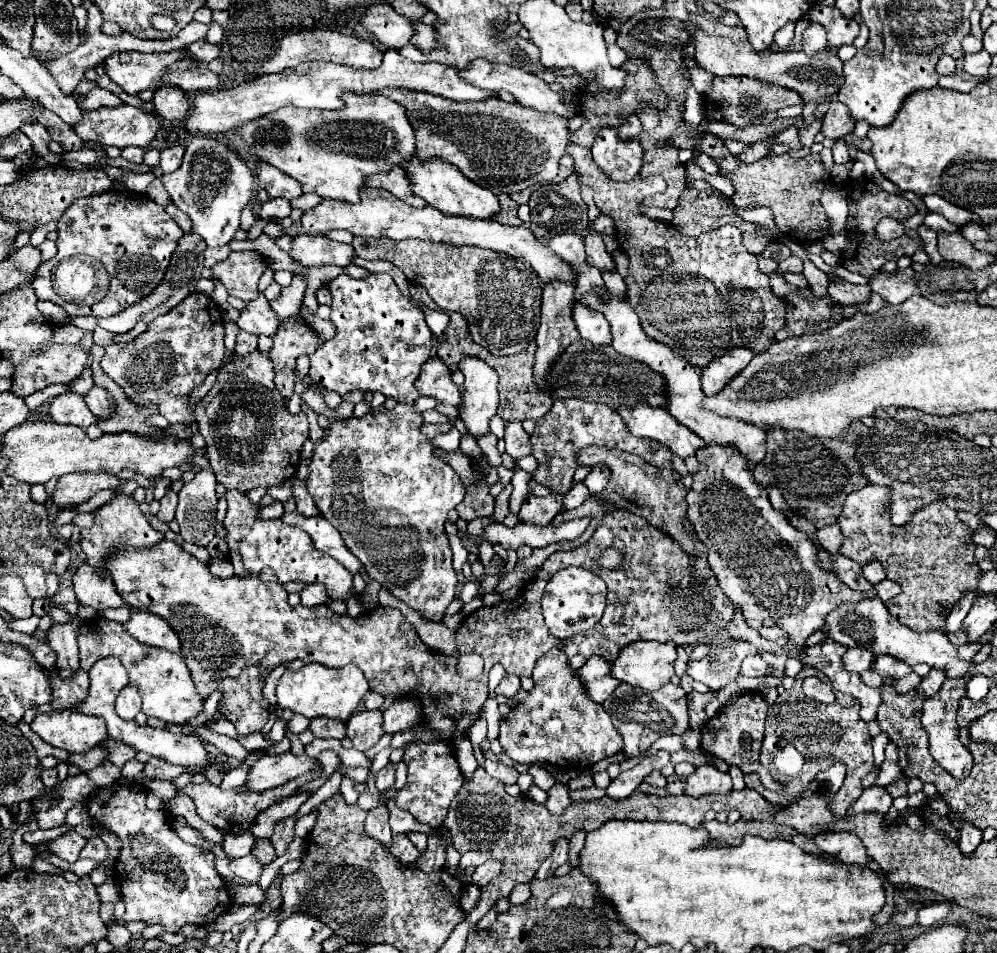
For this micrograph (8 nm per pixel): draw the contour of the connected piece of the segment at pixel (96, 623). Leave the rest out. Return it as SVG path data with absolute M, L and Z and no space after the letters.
M102 616L84 620L78 630L78 646L80 646L80 666L88 672L96 660L106 656L116 656L130 674L130 684L134 684L142 698L142 712L146 716L156 716L168 724L182 724L188 718L202 712L202 698L196 694L196 686L190 678L190 670L184 664L180 654L154 648L134 640L122 624L106 620Z

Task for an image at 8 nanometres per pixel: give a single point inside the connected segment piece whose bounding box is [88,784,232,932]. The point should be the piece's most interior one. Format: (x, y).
(165, 881)

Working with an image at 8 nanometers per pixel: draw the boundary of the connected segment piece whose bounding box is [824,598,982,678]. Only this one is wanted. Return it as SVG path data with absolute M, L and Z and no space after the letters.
M866 598L858 604L842 604L842 608L836 608L826 616L826 632L832 640L844 644L844 646L862 646L870 648L874 654L890 654L908 666L914 664L928 664L932 668L944 668L948 678L962 678L968 668L972 666L972 656L980 652L980 644L966 644L966 646L952 646L942 632L926 632L918 634L900 624L886 608L886 604L880 598Z

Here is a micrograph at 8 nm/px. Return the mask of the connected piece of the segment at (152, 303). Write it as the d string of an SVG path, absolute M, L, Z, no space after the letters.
M188 232L184 234L180 240L178 240L178 248L172 256L172 262L166 270L166 276L164 280L158 284L158 288L146 296L144 300L140 300L138 304L134 304L132 308L126 308L126 312L120 312L116 316L110 316L108 318L108 326L104 324L104 328L112 334L122 334L122 332L128 332L134 328L136 322L144 320L144 322L152 322L156 316L160 314L166 314L170 312L174 306L178 306L186 296L194 294L196 292L196 282L202 278L202 270L204 270L204 252L206 250L206 242L196 234L196 232Z

